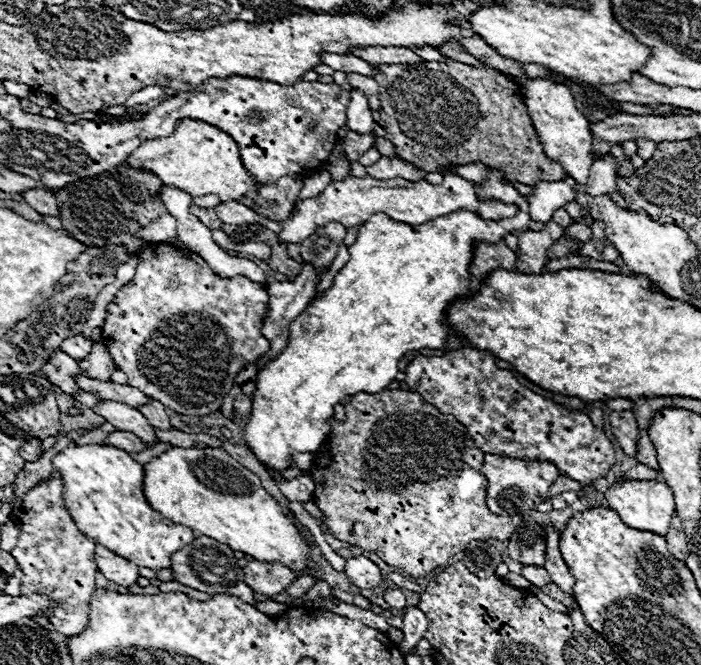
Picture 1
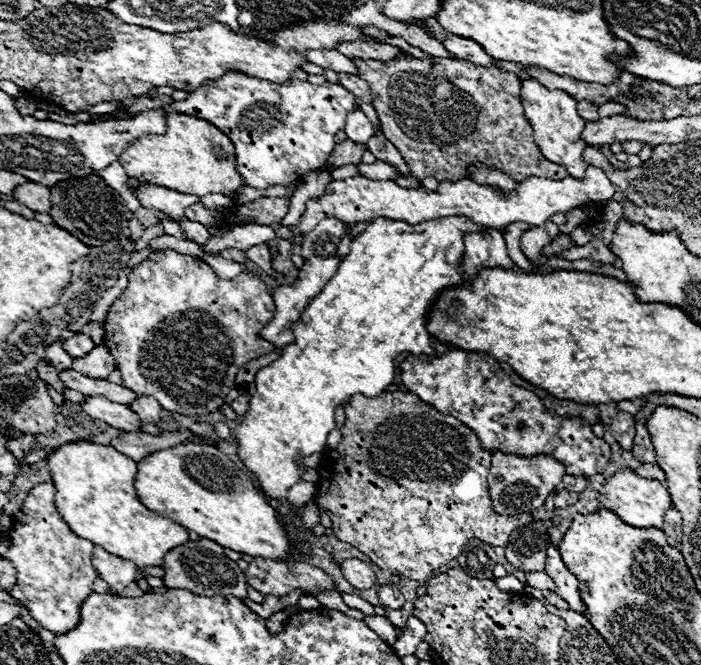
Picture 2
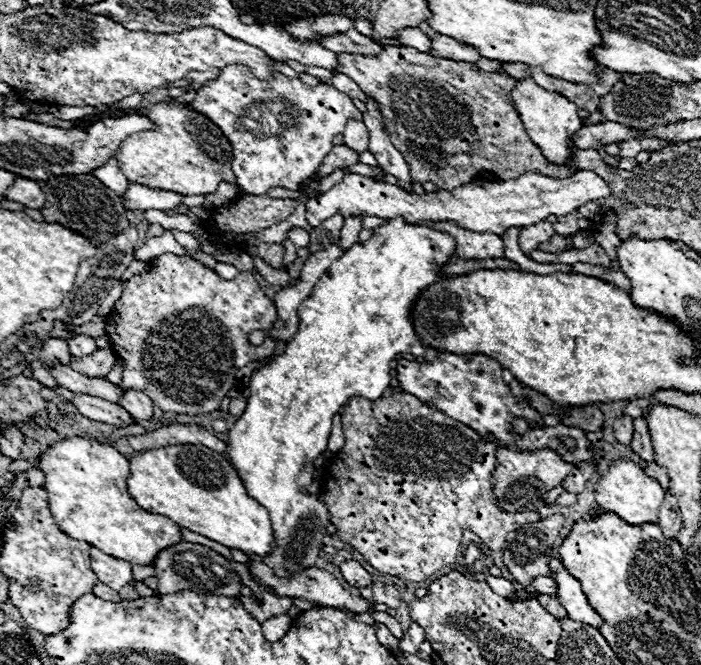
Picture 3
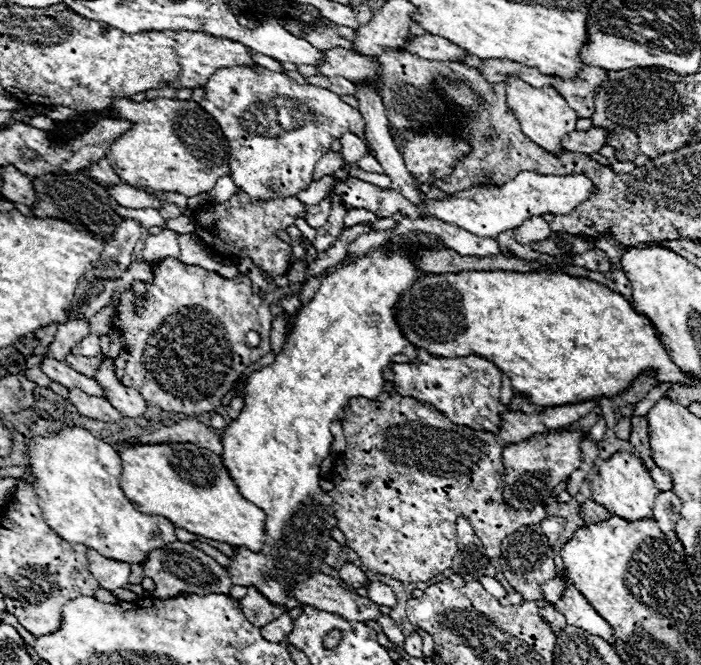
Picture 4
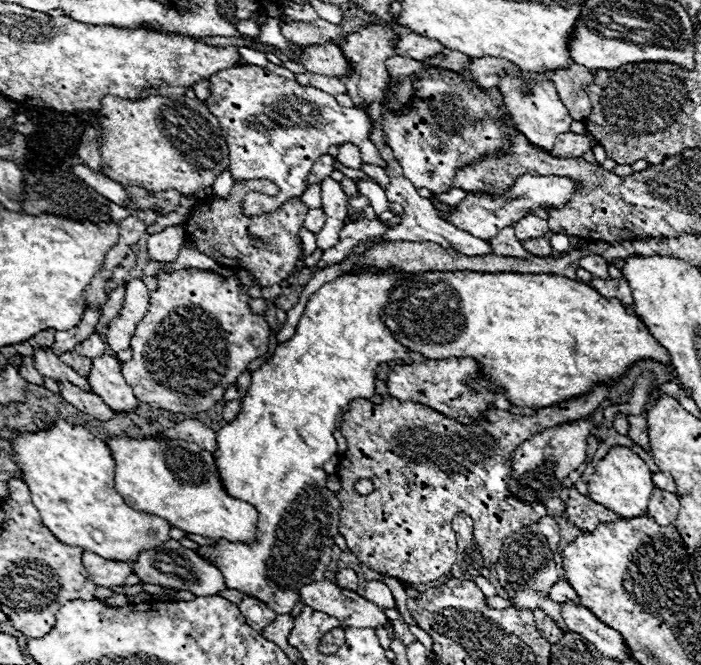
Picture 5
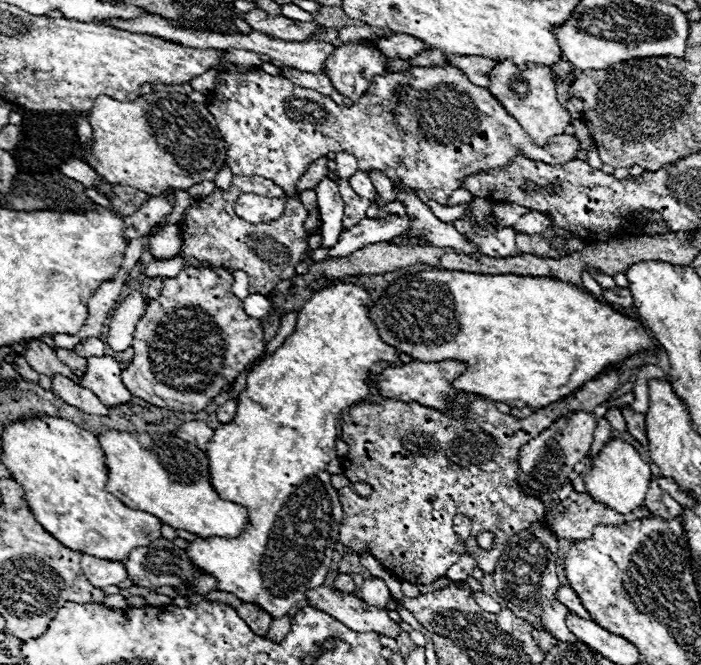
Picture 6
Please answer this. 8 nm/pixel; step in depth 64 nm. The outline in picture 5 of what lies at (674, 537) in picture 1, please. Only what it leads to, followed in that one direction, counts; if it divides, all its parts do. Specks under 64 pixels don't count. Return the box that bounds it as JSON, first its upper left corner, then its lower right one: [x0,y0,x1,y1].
[648,488,680,526]

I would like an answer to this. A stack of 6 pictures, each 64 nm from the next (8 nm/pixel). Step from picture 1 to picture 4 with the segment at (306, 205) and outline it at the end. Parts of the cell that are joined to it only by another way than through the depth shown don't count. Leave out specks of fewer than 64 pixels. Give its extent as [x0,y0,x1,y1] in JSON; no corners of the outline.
[306,172,594,238]

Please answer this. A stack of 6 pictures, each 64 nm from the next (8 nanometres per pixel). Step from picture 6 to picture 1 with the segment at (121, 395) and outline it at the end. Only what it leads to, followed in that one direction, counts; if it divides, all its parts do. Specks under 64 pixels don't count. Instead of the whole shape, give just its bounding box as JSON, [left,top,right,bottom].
[138,400,170,430]

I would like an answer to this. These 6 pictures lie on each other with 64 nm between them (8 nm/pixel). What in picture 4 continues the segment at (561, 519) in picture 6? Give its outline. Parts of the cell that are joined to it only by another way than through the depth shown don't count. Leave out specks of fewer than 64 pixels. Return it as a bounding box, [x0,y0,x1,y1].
[578,500,612,524]

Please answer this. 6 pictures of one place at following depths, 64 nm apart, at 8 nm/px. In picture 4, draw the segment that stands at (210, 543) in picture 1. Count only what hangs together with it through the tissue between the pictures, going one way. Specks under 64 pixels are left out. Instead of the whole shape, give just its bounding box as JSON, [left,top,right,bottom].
[142,540,232,598]

